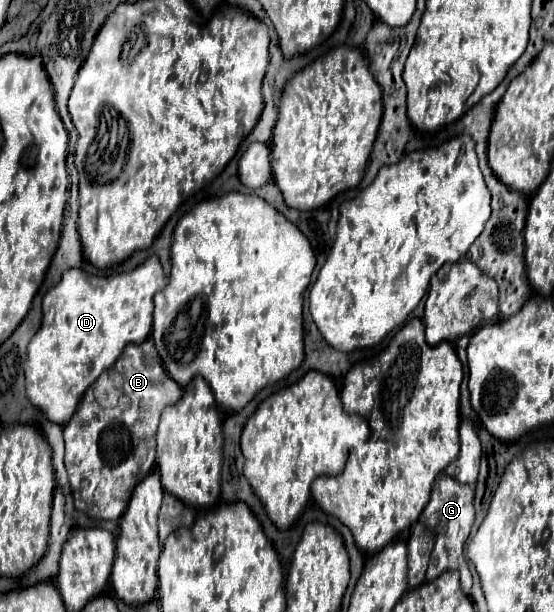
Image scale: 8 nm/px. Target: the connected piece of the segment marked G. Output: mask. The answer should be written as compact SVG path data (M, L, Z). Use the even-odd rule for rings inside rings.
M441 473L435 481L433 487L433 497L429 501L429 505L425 507L425 511L421 513L423 521L429 521L429 525L433 525L435 529L435 547L431 553L431 563L427 569L427 579L437 579L443 571L457 571L461 577L461 587L465 591L465 595L469 595L473 579L471 579L471 571L465 559L465 543L467 537L471 533L473 521L475 521L475 509L473 509L473 489L461 489L461 485L457 485L455 481L449 481L449 477L445 477L445 473Z

